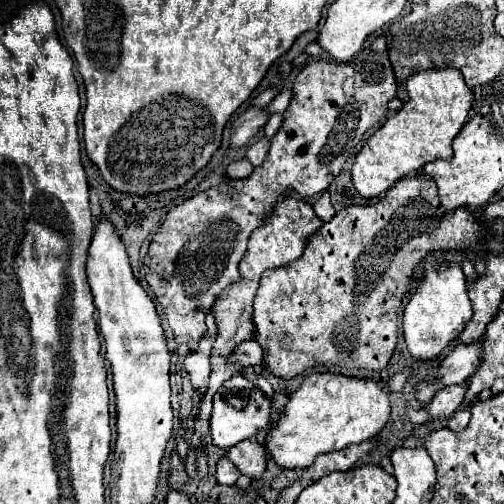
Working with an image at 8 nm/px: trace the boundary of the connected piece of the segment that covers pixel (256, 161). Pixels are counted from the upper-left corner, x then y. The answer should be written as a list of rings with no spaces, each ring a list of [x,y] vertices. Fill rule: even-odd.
[[[263,136],[261,140],[257,140],[249,150],[247,150],[247,158],[253,162],[253,166],[261,166],[261,162],[265,160],[269,150],[269,140]]]

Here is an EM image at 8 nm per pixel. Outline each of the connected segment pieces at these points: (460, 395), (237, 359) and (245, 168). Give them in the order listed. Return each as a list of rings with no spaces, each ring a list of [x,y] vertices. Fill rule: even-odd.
[[[465,380],[459,386],[449,386],[449,390],[441,390],[441,394],[437,394],[437,398],[433,398],[433,402],[427,406],[427,412],[431,414],[431,418],[433,420],[451,418],[453,412],[463,404],[467,386],[469,386],[469,380]]]
[[[241,342],[235,346],[235,350],[229,354],[227,358],[229,364],[241,364],[241,366],[255,366],[255,364],[263,364],[263,350],[257,342]]]
[[[243,158],[243,160],[237,160],[237,162],[231,162],[231,164],[229,164],[227,176],[229,176],[229,178],[245,178],[245,176],[251,174],[251,170],[253,170],[251,162],[249,162],[247,158]]]

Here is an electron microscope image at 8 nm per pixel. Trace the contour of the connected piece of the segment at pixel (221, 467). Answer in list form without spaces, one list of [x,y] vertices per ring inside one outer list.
[[[221,458],[217,462],[217,484],[225,484],[225,486],[233,486],[235,480],[241,476],[241,472],[229,462],[229,458]]]

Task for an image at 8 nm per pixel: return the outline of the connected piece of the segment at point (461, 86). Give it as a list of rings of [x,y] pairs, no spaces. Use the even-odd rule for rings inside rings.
[[[455,68],[415,72],[407,80],[409,102],[383,122],[383,126],[365,142],[353,162],[353,184],[363,198],[385,194],[397,180],[417,174],[423,164],[437,158],[451,158],[451,142],[463,128],[473,102],[471,88]]]

